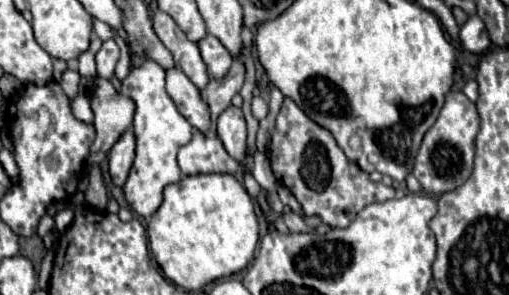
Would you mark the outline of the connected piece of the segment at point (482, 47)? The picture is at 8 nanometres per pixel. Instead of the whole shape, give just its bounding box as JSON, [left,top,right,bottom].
[459,16,489,54]

